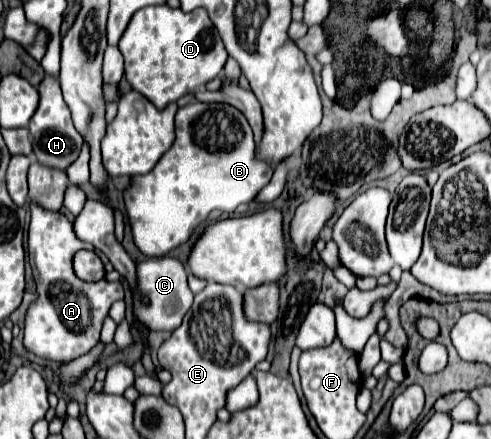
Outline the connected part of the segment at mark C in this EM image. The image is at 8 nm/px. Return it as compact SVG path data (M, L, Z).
M171 256L147 258L137 264L137 284L133 292L133 314L147 330L175 330L193 304L193 292L187 286L185 266Z

